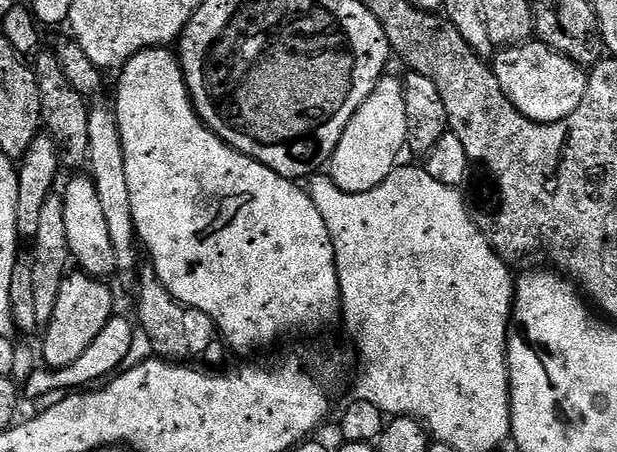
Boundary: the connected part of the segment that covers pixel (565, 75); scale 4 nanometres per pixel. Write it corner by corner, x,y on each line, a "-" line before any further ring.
538,38
496,51
493,67
501,90
505,90
505,98
533,122
561,122
569,118
569,114
581,106
581,98
585,98
588,73
584,65
554,52
550,44
542,44

